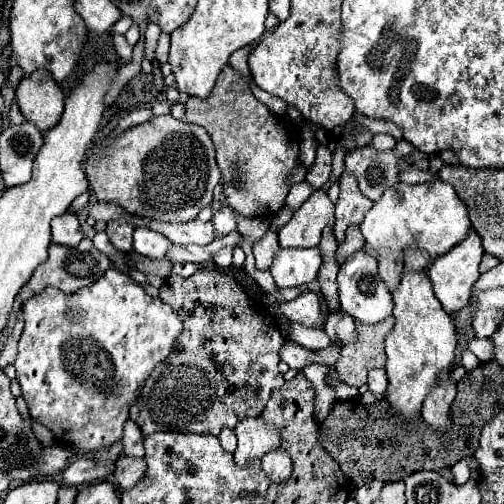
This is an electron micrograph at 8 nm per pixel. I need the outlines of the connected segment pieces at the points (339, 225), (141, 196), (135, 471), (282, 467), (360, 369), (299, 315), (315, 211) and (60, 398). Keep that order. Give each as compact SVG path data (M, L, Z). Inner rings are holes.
M342 173L340 197L336 203L336 225L334 225L336 239L338 241L344 239L344 231L348 225L360 225L372 205L374 203L360 193L354 173Z
M172 115L152 117L150 121L136 125L124 131L112 145L106 147L104 155L88 155L86 161L86 175L90 179L90 187L98 201L120 203L128 213L136 217L156 219L156 221L192 221L196 215L212 205L212 191L220 181L220 171L216 167L214 145L204 127L188 125L184 121L174 119Z
M122 455L116 461L116 471L114 471L114 477L116 477L116 483L118 483L120 491L126 491L132 485L136 485L144 477L144 471L146 471L146 461L144 459Z
M282 447L276 451L270 451L262 457L262 471L268 475L268 479L272 483L282 483L290 477L292 473L292 459L288 455L288 451L284 451Z
M394 317L376 325L356 321L356 341L340 343L340 359L332 365L338 383L360 387L372 367L384 367L384 337L390 333Z
M302 291L294 301L278 305L281 316L291 321L304 323L308 327L322 327L324 325L324 315L320 307L320 297L314 291Z
M314 191L294 217L278 231L280 247L316 247L324 227L334 219L334 205L326 191Z
M112 269L92 287L76 293L62 293L56 287L46 287L22 305L24 333L18 341L16 377L22 387L22 397L28 403L34 421L48 427L56 439L76 445L82 451L98 451L110 447L122 437L122 425L128 421L128 411L134 405L140 387L152 369L170 355L174 339L182 331L180 319L160 299L152 299L126 273Z

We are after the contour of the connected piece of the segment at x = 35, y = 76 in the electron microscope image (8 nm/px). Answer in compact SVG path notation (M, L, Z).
M34 71L26 75L16 87L16 103L40 133L52 129L64 111L64 93L48 71Z

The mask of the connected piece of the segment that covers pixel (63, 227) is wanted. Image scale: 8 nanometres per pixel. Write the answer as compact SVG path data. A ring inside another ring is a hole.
M74 213L60 215L52 221L52 241L56 245L66 245L66 247L76 247L82 241L82 229L78 223L78 217Z

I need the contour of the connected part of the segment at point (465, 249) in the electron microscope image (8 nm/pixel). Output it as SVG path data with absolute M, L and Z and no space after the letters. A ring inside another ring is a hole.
M472 231L468 233L468 239L464 239L464 243L458 243L452 251L448 251L448 255L444 257L438 257L430 267L428 267L428 277L432 281L432 287L434 287L434 293L438 297L438 301L442 303L444 311L450 315L450 317L456 317L458 311L462 311L468 303L470 303L470 295L472 295L472 287L474 283L478 281L480 277L480 259L484 255L484 249L482 249L482 243L480 243L480 237Z

